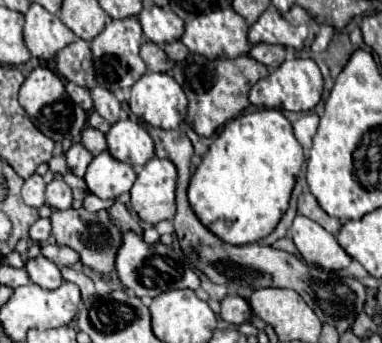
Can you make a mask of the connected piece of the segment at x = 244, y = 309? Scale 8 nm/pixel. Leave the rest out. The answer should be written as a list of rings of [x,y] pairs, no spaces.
[[[229,295],[221,301],[221,317],[231,325],[241,325],[241,323],[249,321],[251,315],[253,315],[253,311],[251,311],[249,303],[239,295]]]

